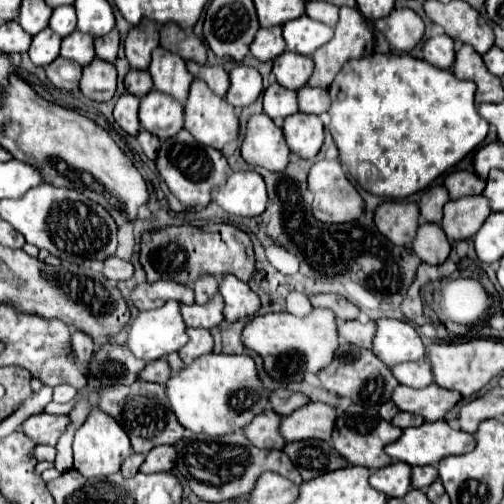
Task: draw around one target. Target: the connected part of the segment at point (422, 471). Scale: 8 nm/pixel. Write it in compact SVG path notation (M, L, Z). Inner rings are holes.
M433 465L413 467L413 487L415 489L429 487L437 477L439 477L439 473L437 473L437 467L433 467Z

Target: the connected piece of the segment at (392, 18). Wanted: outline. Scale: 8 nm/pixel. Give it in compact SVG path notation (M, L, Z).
M409 7L393 9L393 13L389 13L385 19L377 19L375 27L397 51L411 51L425 33L423 19Z

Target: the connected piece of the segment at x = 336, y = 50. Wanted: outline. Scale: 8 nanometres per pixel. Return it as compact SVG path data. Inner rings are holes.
M341 7L339 9L339 23L335 27L335 37L327 45L317 49L315 55L313 55L315 71L313 71L311 79L309 79L309 85L311 87L329 87L331 81L335 79L335 75L341 71L345 61L361 59L361 57L365 57L369 53L373 53L373 29L369 27L365 17L357 9Z

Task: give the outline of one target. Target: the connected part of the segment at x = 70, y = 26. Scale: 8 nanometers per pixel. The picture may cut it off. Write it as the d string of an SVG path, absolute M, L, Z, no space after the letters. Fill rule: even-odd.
M61 5L61 9L55 9L51 15L51 21L49 21L49 27L61 37L73 33L75 31L75 7Z

